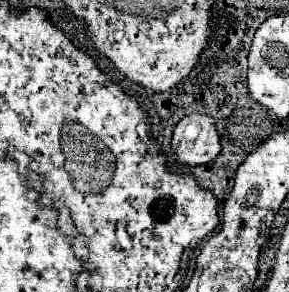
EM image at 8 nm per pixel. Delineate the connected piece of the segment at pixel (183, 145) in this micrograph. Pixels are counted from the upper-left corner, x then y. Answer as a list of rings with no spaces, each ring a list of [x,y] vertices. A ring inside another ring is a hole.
[[[199,113],[183,117],[173,131],[171,149],[181,167],[203,167],[211,163],[221,151],[215,121]]]

